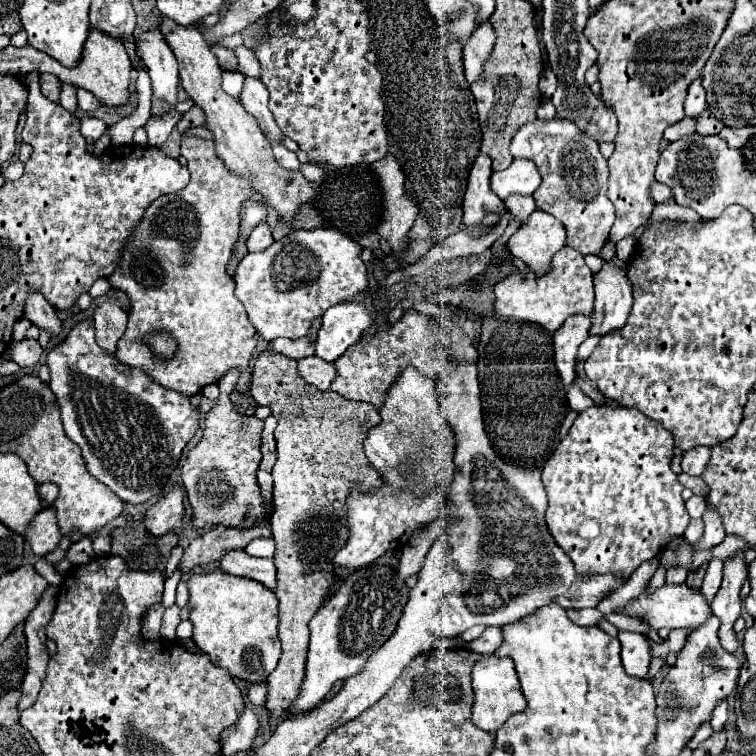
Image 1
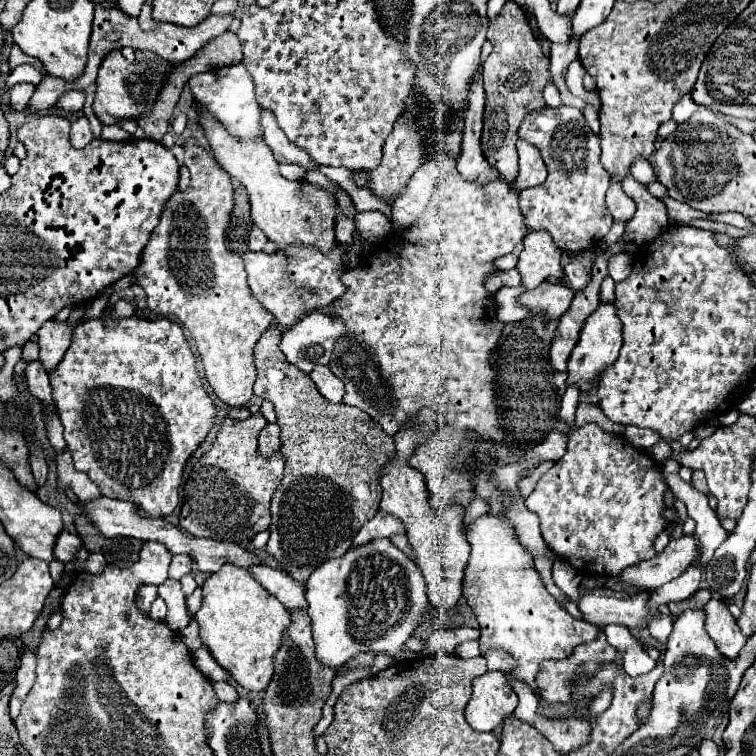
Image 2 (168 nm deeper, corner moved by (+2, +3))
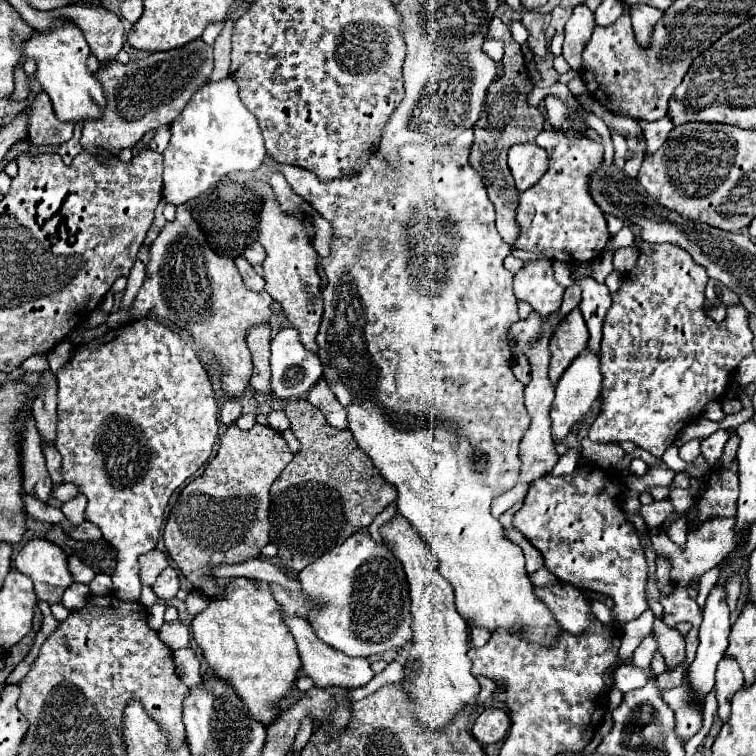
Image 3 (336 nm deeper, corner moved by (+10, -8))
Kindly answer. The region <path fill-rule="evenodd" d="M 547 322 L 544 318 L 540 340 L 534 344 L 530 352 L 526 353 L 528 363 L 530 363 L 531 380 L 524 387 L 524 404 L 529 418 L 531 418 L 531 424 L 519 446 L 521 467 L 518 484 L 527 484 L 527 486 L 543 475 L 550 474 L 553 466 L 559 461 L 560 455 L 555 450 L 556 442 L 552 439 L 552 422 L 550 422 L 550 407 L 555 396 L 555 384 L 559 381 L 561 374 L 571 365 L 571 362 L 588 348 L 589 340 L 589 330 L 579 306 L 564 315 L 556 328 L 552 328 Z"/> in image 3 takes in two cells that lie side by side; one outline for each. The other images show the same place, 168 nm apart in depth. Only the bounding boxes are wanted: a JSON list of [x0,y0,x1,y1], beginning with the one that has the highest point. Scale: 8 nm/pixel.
[[548,306,589,384],[518,319,559,486]]

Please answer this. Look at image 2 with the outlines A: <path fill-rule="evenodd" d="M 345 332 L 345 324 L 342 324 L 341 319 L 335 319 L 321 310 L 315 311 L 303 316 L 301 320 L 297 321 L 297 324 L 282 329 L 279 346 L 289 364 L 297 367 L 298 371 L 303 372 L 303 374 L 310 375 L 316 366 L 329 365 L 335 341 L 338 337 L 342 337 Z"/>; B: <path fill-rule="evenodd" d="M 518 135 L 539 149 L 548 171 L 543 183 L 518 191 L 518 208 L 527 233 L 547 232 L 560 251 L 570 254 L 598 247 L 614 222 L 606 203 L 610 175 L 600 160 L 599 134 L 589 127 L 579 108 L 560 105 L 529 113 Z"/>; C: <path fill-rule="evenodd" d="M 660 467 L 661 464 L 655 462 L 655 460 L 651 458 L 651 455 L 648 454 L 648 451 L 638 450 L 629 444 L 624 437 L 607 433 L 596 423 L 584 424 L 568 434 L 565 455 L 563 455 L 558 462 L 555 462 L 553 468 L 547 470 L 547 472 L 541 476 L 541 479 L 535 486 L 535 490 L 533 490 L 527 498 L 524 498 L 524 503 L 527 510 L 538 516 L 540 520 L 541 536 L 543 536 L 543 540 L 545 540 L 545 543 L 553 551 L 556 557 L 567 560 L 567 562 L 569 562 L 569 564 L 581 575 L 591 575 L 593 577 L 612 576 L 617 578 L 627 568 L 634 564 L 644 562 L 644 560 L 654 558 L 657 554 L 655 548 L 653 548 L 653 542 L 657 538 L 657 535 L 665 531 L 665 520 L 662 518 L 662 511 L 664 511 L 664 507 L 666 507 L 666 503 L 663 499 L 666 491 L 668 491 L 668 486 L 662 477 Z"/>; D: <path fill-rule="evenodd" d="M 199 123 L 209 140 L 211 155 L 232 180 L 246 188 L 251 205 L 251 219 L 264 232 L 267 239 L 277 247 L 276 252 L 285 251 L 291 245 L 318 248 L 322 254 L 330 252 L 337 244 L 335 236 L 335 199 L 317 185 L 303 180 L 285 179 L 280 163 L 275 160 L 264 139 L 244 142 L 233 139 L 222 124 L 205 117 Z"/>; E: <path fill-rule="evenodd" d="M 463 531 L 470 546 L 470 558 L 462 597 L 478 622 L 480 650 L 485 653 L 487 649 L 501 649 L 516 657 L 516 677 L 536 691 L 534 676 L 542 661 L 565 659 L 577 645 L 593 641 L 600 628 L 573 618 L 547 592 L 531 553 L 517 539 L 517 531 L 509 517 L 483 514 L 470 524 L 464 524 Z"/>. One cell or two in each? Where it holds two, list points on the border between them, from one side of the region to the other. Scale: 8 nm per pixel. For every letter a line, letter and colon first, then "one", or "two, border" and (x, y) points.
A: one
B: one
C: one
D: one
E: one

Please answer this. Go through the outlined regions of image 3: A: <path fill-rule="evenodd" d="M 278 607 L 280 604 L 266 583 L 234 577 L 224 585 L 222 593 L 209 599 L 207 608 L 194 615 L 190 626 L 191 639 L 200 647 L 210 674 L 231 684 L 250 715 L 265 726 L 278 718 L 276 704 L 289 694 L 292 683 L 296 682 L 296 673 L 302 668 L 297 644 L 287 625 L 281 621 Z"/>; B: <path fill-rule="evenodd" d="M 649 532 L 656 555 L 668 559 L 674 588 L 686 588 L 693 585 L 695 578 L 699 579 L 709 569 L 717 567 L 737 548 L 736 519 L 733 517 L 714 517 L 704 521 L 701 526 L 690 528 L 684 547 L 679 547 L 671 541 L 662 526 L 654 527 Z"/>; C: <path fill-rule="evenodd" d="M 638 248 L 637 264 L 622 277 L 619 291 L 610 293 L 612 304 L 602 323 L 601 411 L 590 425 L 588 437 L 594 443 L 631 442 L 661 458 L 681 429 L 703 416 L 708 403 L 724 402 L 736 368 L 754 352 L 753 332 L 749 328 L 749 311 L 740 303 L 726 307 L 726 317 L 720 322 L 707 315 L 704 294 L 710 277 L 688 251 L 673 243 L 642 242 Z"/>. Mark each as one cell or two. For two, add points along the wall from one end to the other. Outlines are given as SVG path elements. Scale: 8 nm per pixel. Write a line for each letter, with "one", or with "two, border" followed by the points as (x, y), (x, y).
A: one
B: one
C: one

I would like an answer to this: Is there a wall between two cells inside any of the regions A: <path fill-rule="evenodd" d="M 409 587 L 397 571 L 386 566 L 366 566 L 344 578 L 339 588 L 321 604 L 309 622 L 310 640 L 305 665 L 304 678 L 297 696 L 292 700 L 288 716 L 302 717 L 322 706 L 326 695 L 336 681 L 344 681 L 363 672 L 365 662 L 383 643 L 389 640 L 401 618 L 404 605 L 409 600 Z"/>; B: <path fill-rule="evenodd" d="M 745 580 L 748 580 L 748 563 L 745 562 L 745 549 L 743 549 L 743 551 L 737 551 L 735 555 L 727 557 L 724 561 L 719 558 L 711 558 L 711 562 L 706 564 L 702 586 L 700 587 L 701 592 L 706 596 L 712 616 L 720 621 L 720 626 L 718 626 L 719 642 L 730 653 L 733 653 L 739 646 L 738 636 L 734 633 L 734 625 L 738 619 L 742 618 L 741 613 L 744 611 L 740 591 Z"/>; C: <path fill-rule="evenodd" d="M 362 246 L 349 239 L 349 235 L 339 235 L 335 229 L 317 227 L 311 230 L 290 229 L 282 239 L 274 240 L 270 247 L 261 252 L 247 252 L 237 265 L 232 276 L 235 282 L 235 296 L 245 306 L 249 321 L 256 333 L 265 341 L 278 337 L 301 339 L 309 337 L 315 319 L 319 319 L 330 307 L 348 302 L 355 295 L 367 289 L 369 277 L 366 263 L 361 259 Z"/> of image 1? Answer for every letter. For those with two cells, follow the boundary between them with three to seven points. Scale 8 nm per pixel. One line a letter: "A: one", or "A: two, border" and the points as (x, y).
A: one
B: two, border (723, 561), (721, 579), (710, 605)
C: one

